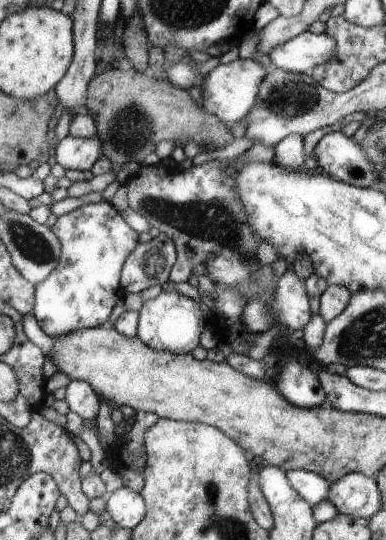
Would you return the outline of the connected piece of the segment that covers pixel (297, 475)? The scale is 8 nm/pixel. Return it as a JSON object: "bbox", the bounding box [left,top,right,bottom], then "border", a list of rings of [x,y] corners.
{"bbox":[287,470,331,505],"border":[[[287,470],[287,477],[293,487],[304,496],[312,505],[330,498],[331,481],[323,479],[323,476],[305,470]]]}

